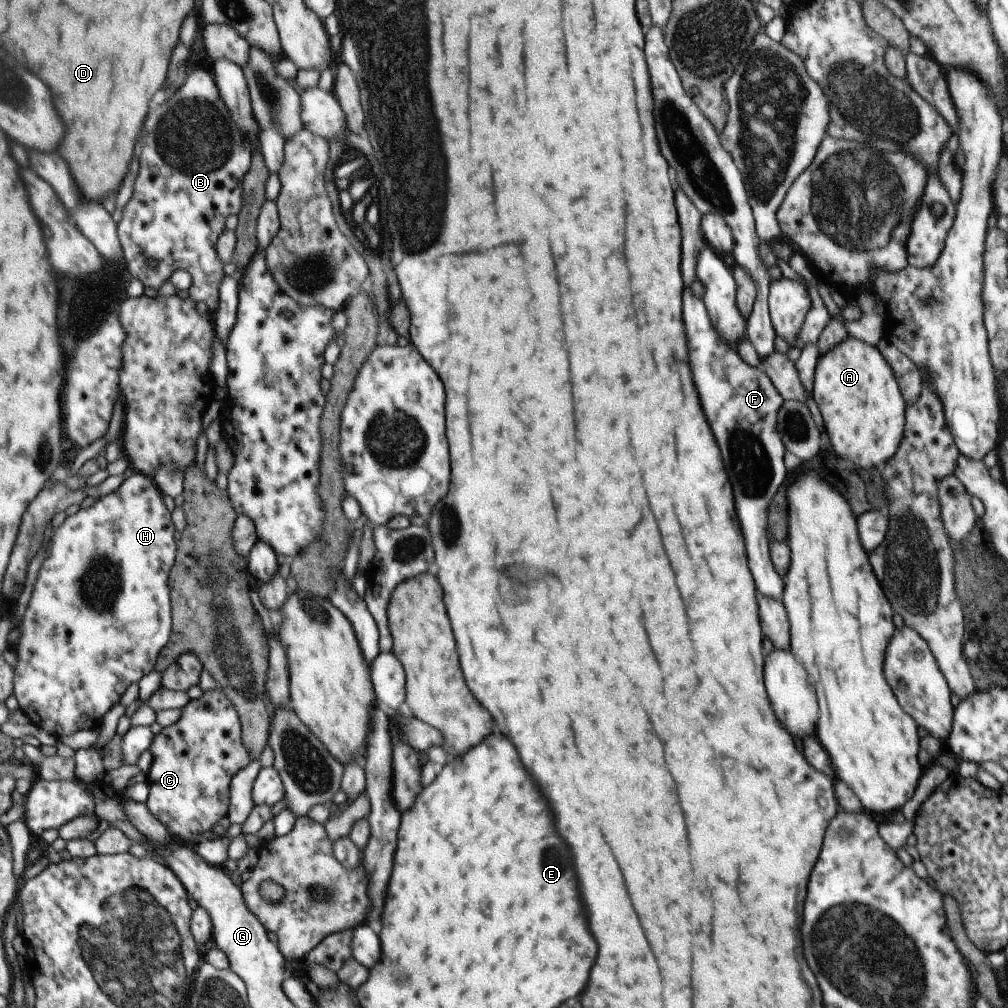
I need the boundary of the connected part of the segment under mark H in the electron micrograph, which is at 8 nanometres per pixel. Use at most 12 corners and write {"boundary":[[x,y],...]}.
{"boundary":[[133,471],[66,516],[18,626],[37,727],[100,726],[171,634],[177,547]]}

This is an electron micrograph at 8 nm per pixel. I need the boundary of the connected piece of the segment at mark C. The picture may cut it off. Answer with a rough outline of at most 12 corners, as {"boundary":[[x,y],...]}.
{"boundary":[[221,688],[151,739],[144,803],[171,838],[226,816],[250,758]]}

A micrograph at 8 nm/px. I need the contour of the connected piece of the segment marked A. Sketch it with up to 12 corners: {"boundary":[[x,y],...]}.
{"boundary":[[876,346],[818,355],[812,399],[855,466],[897,450],[906,404]]}

